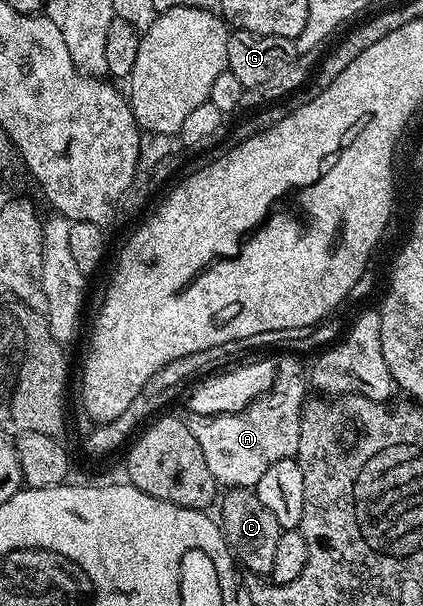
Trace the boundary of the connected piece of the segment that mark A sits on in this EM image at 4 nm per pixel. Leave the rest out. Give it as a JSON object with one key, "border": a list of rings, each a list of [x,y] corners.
{"border":[[[283,355],[277,361],[274,384],[242,412],[207,416],[193,425],[196,442],[204,450],[204,462],[208,462],[218,485],[253,489],[268,466],[297,457],[302,410],[308,399],[308,368],[298,360],[297,355]]]}

